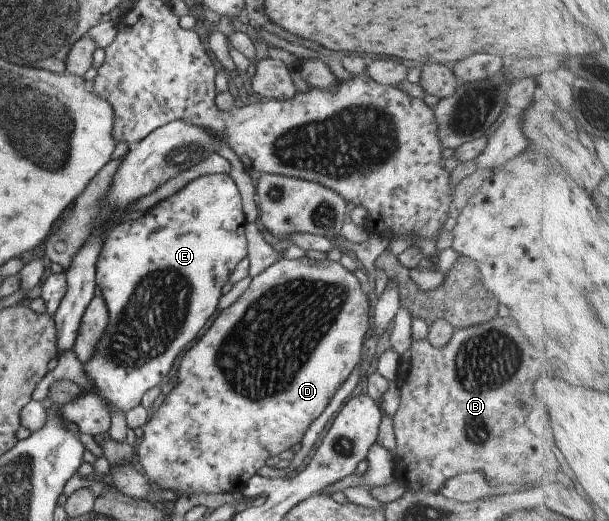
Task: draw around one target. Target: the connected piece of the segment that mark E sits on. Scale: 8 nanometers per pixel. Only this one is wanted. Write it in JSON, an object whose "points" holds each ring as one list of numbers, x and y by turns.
{"points":[[225,173,198,177,172,196,131,217,111,230,95,260,95,283,105,302,107,321,92,356,81,364,84,376,90,381,90,389,81,388,69,403,57,406,57,412,64,421,72,422,78,432,88,436,107,431,111,410,125,413,142,404,142,394,158,385,168,374,178,352,190,344,204,328,206,320,212,318,222,286,236,264,247,256,246,222,240,195]]}

